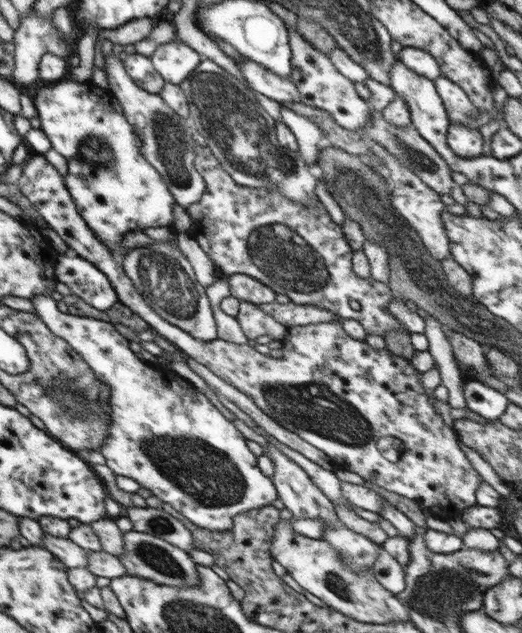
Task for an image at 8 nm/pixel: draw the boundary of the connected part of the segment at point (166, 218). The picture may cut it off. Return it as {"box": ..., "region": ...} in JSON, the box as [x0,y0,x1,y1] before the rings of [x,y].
{"box":[35,80,176,258],"region":[[[60,80],[49,87],[45,84],[35,98],[35,108],[40,120],[40,129],[47,135],[53,150],[65,158],[68,173],[65,179],[79,214],[87,226],[119,258],[129,254],[119,241],[131,230],[153,226],[166,226],[173,230],[173,205],[176,203],[171,191],[163,182],[159,171],[142,155],[142,144],[131,124],[123,115],[123,107],[111,91],[97,87],[93,82],[78,83],[71,80]]]}

